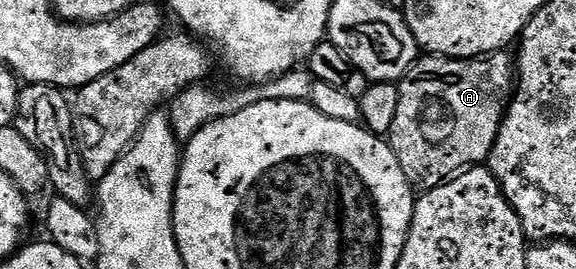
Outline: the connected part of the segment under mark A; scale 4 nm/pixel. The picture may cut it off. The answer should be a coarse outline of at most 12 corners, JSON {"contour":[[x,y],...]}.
{"contour":[[507,52],[423,56],[389,135],[416,187],[490,159]]}

